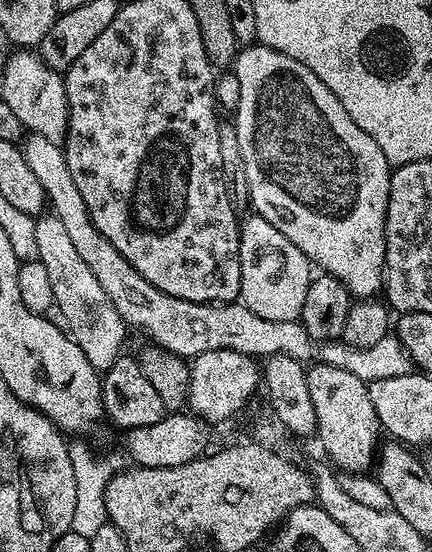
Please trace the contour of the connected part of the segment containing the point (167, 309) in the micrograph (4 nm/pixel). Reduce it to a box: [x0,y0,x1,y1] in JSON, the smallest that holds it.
[21,133,413,383]

